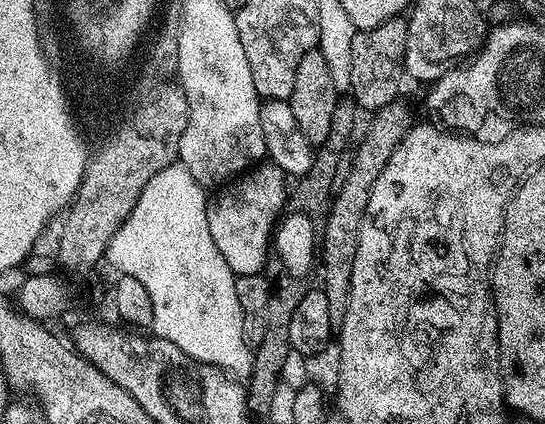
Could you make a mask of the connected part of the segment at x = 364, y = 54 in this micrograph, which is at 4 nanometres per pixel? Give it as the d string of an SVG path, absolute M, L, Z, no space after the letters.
M398 16L383 20L375 28L358 30L351 40L351 97L362 111L376 112L391 104L400 94L401 78L405 74L408 21Z

